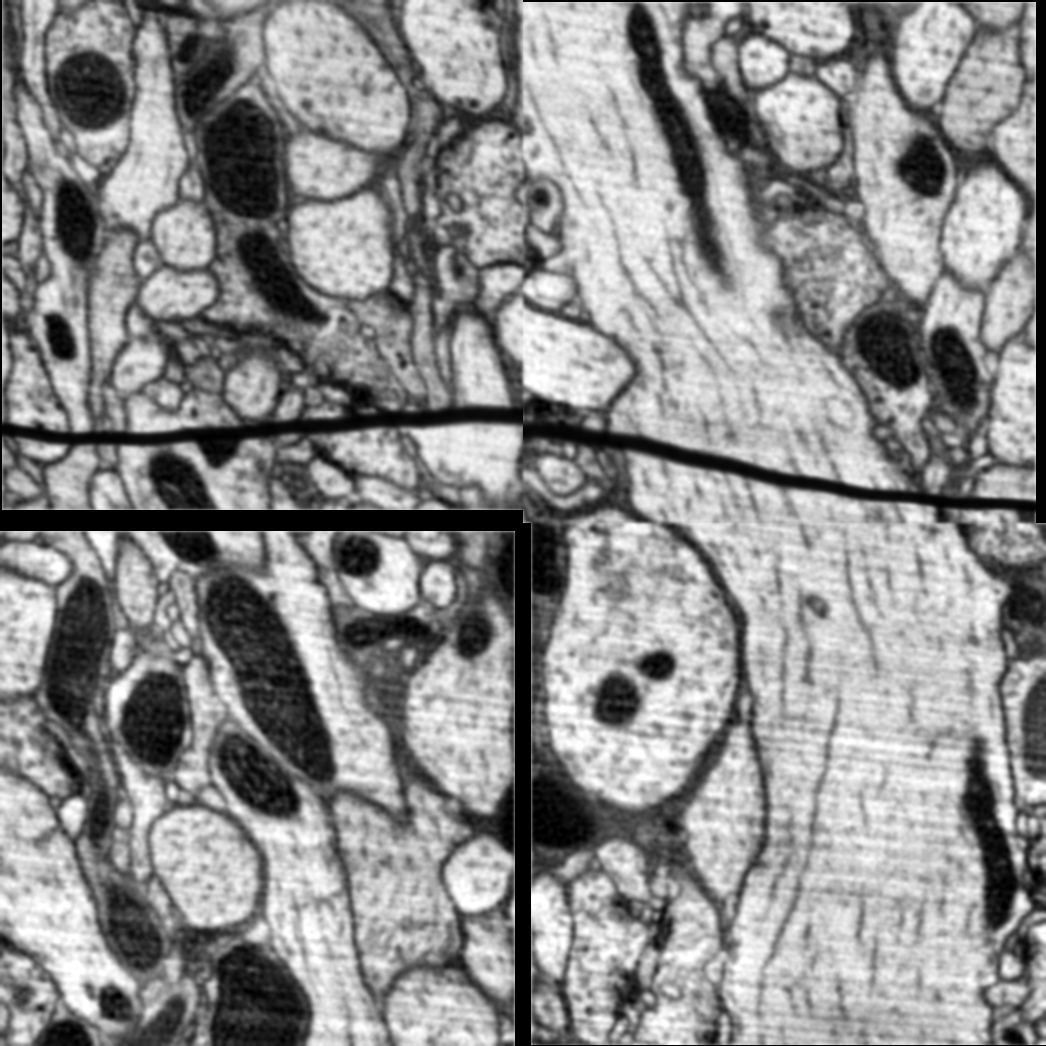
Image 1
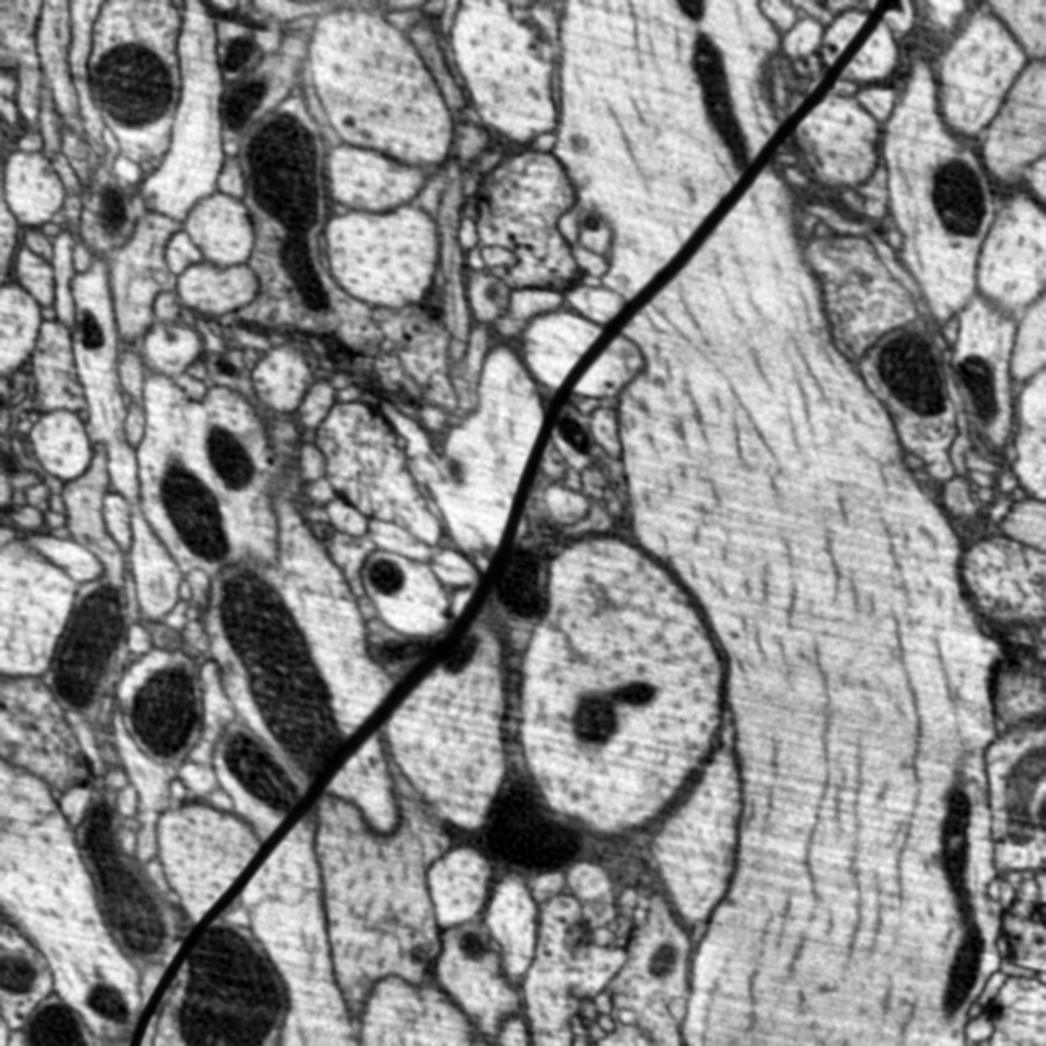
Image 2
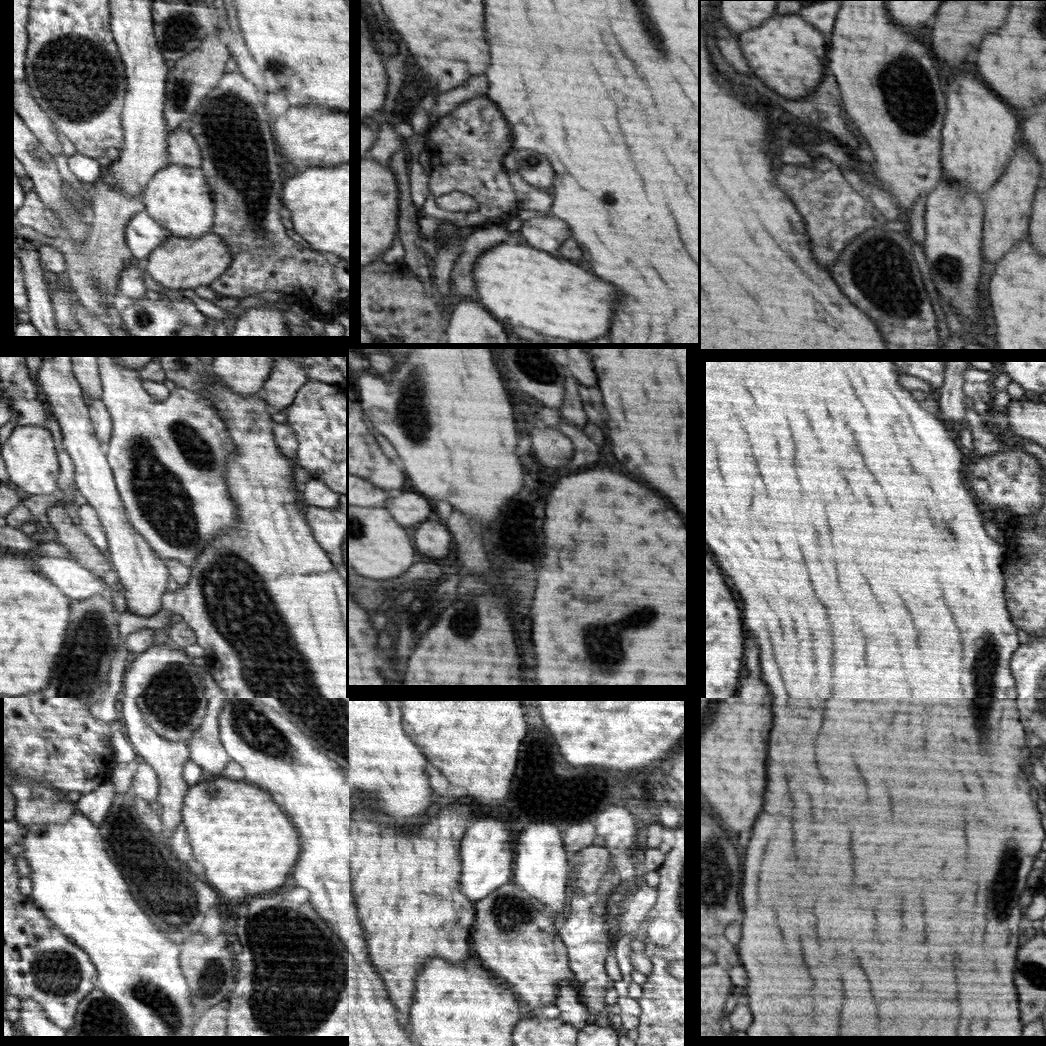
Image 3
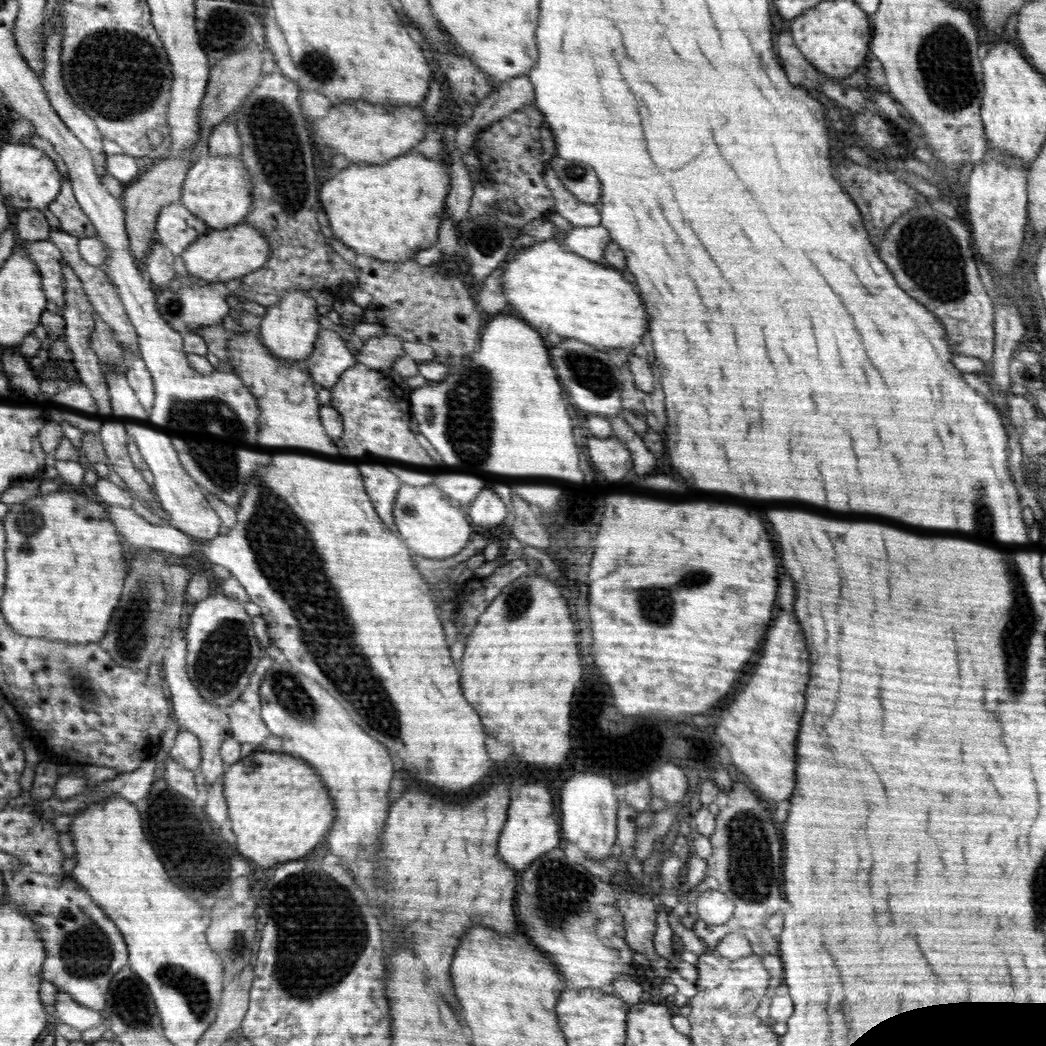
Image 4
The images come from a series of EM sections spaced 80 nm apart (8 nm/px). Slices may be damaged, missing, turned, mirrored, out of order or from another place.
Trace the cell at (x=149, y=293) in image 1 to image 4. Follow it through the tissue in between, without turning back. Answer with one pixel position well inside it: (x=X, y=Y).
(x=218, y=256)

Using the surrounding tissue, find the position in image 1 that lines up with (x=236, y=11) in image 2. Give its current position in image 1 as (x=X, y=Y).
(x=187, y=4)

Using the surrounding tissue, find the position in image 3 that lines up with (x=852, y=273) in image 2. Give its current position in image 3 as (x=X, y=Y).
(x=818, y=192)

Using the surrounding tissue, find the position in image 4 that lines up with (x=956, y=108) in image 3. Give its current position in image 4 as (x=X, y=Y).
(x=996, y=91)

